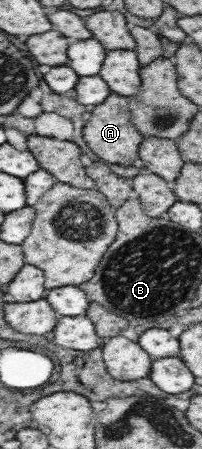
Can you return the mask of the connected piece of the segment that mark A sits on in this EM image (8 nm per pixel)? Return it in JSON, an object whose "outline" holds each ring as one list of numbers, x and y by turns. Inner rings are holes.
{"outline":[[107,96,102,104,92,109,91,117,83,126,83,139,90,150,111,166,120,164,128,168,134,160,139,158,139,147,144,136,132,124,128,105,129,97]]}

